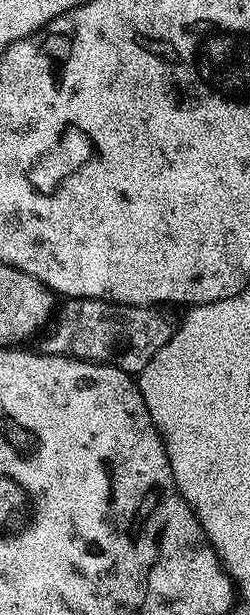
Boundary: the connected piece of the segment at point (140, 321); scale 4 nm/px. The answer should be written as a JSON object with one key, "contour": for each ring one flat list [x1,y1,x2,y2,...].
{"contour":[[68,299,55,312,54,322,39,336,39,350,45,355,71,355,108,363,129,373,139,373,170,341,178,326,177,316,156,305,109,303,98,299]]}

